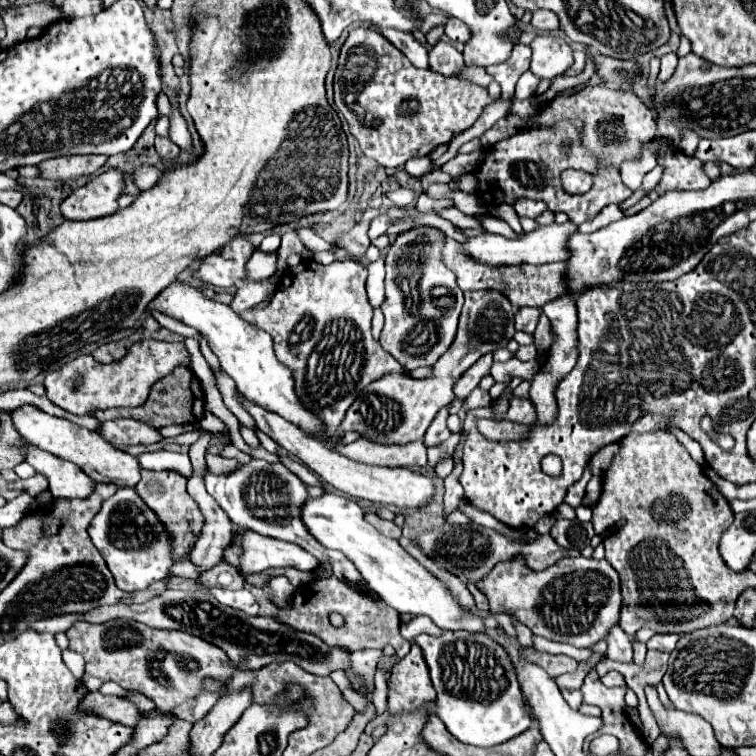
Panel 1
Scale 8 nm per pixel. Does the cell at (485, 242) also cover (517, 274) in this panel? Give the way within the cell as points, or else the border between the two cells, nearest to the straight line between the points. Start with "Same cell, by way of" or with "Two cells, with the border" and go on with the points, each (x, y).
Two cells, with the border (463, 244), (463, 251), (470, 257), (491, 266), (565, 262)

